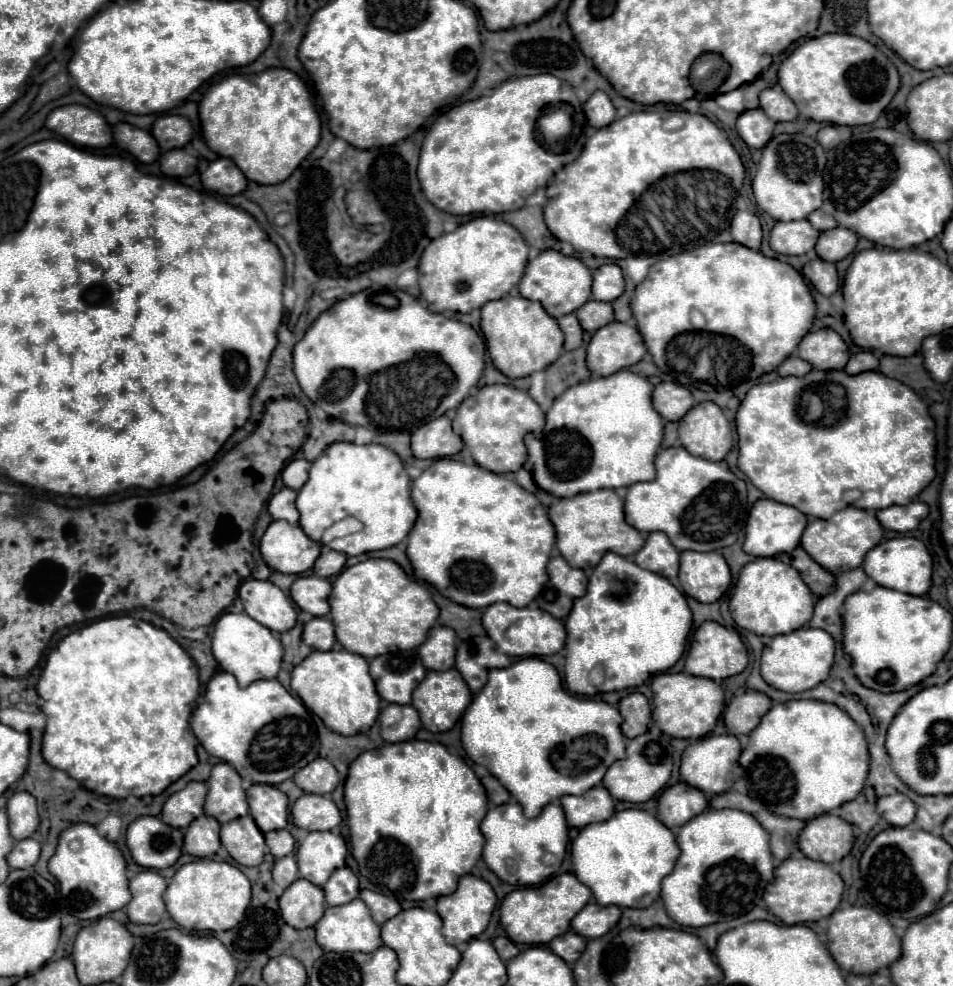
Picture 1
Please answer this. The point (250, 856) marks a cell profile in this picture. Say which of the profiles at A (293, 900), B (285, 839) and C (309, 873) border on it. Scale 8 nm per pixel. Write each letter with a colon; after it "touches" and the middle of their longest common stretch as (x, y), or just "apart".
A: apart
B: touches (265, 842)
C: apart

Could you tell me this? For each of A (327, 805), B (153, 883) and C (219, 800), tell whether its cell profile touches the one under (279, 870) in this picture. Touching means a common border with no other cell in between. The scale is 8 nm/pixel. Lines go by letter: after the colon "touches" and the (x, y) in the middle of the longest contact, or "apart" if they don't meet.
A: apart
B: apart
C: apart

